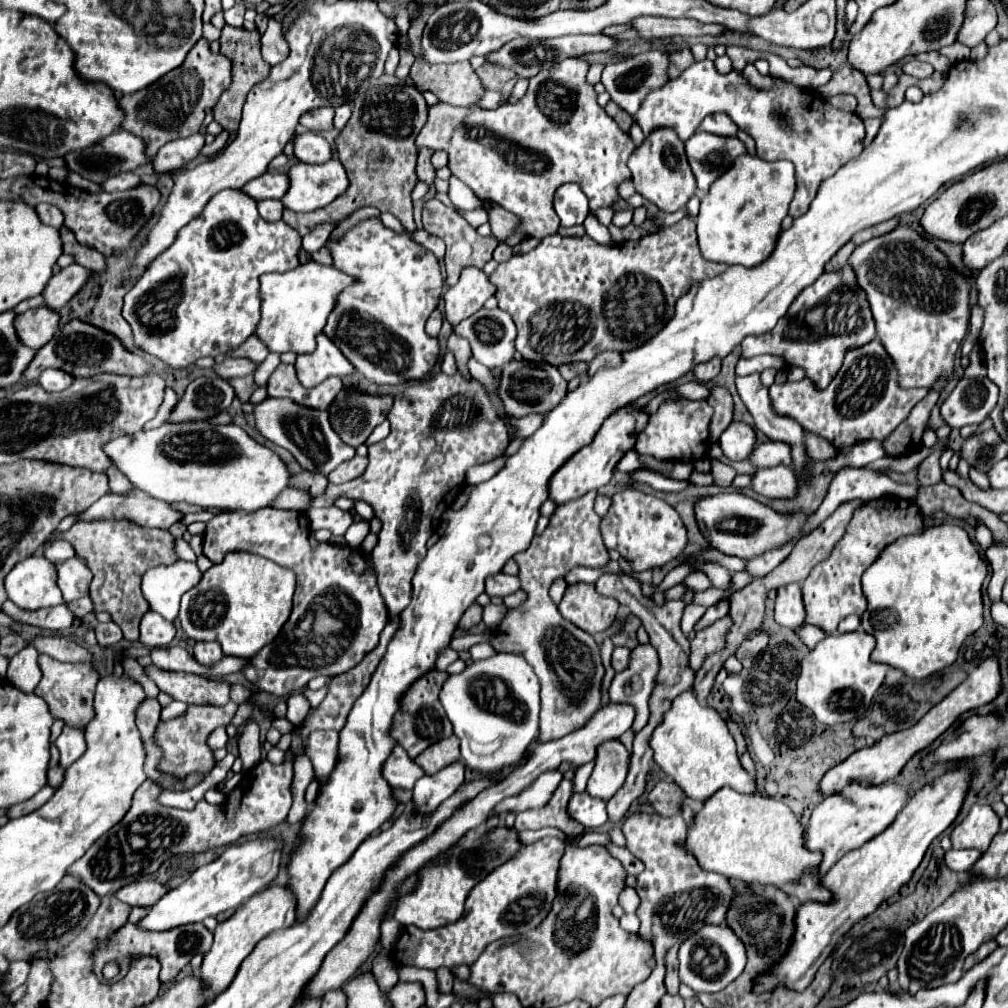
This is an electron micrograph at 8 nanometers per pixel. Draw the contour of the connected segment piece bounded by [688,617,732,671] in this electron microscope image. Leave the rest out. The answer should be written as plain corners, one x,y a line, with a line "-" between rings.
724,617
694,635
694,639
690,641
690,659
688,659
690,669
696,671
700,667
700,661
704,661
708,653
714,653
714,649
724,647
724,633
730,629
730,625
732,625
730,617

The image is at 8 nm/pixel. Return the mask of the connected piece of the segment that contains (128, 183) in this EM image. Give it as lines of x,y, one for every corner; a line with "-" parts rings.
118,173
116,177
108,177
104,183
100,183
100,189
106,193
112,191
128,191
140,183
136,173

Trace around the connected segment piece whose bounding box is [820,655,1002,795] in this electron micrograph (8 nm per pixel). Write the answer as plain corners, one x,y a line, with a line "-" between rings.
990,655
986,659
982,659
978,663
978,667
974,669
974,673
970,673
966,677
964,683
960,683
946,699
942,699
938,705
934,705
914,727
906,729
906,731
898,731
898,733
890,733
884,735
878,743
874,743
872,747
864,747
856,753
852,753
848,759
844,759
840,765
832,767
824,779
820,781
820,793
828,795
834,793
836,789
844,789
844,785
850,783
860,783
860,785
880,785
884,781
892,781
894,777
898,777
898,773
904,769
904,765
920,751
924,751
926,747
930,747
948,727
954,725
954,721
972,709
978,709
986,703
992,703
998,693
1002,691
1002,677
1000,677
1000,663
998,663
998,655

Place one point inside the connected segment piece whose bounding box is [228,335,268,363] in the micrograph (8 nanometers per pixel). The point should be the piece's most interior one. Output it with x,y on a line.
251,349

